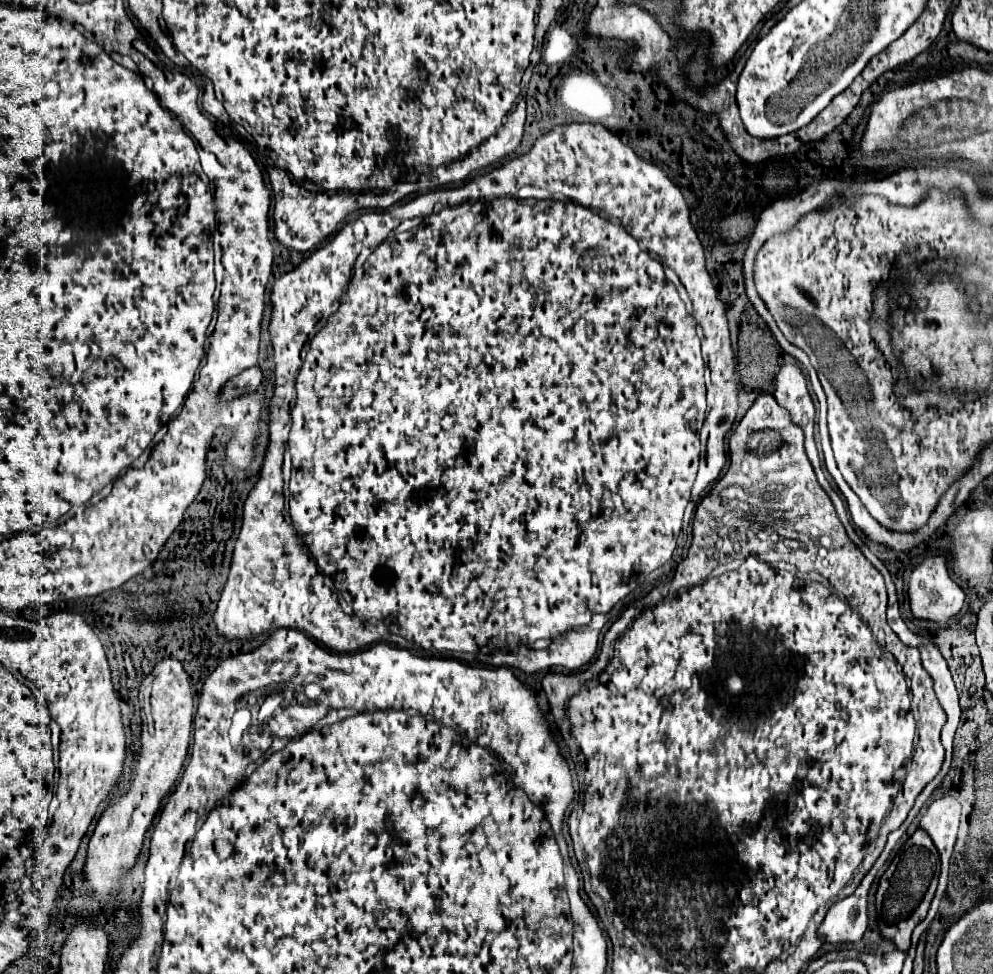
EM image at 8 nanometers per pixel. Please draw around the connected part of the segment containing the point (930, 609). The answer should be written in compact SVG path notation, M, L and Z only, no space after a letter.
M933 556L933 558L921 560L915 566L915 570L911 572L907 592L909 592L909 602L911 602L913 616L923 618L923 620L933 620L937 624L945 624L949 618L953 618L963 608L963 602L965 602L963 590L949 576L945 556Z

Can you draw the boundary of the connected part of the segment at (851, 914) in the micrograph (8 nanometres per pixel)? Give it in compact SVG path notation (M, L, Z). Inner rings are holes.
M885 854L875 862L875 866L865 874L865 878L861 880L861 884L857 886L857 890L835 902L821 928L819 928L819 934L825 938L825 942L829 944L839 944L839 942L855 942L855 940L861 940L863 932L867 930L867 924L869 924L869 910L867 910L867 900L869 900L869 890L871 890L871 884L877 876L877 872L883 868L883 862L885 860Z

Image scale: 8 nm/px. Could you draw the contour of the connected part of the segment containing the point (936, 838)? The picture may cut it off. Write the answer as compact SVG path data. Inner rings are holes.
M943 796L933 800L933 804L929 806L927 814L921 818L919 824L931 836L941 856L941 878L939 878L939 888L935 892L937 904L947 888L947 872L949 872L949 860L953 854L955 838L957 838L959 816L961 816L961 804L951 796Z

